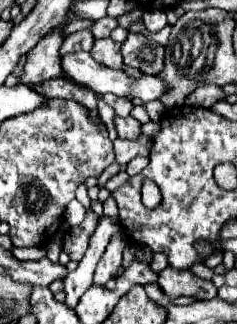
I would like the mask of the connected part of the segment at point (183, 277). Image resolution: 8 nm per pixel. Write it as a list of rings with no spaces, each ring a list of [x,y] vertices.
[[[172,267],[160,271],[158,285],[170,301],[180,295],[194,295],[198,299],[212,299],[218,295],[218,291],[210,291],[210,281],[204,281],[190,271],[176,271]]]

